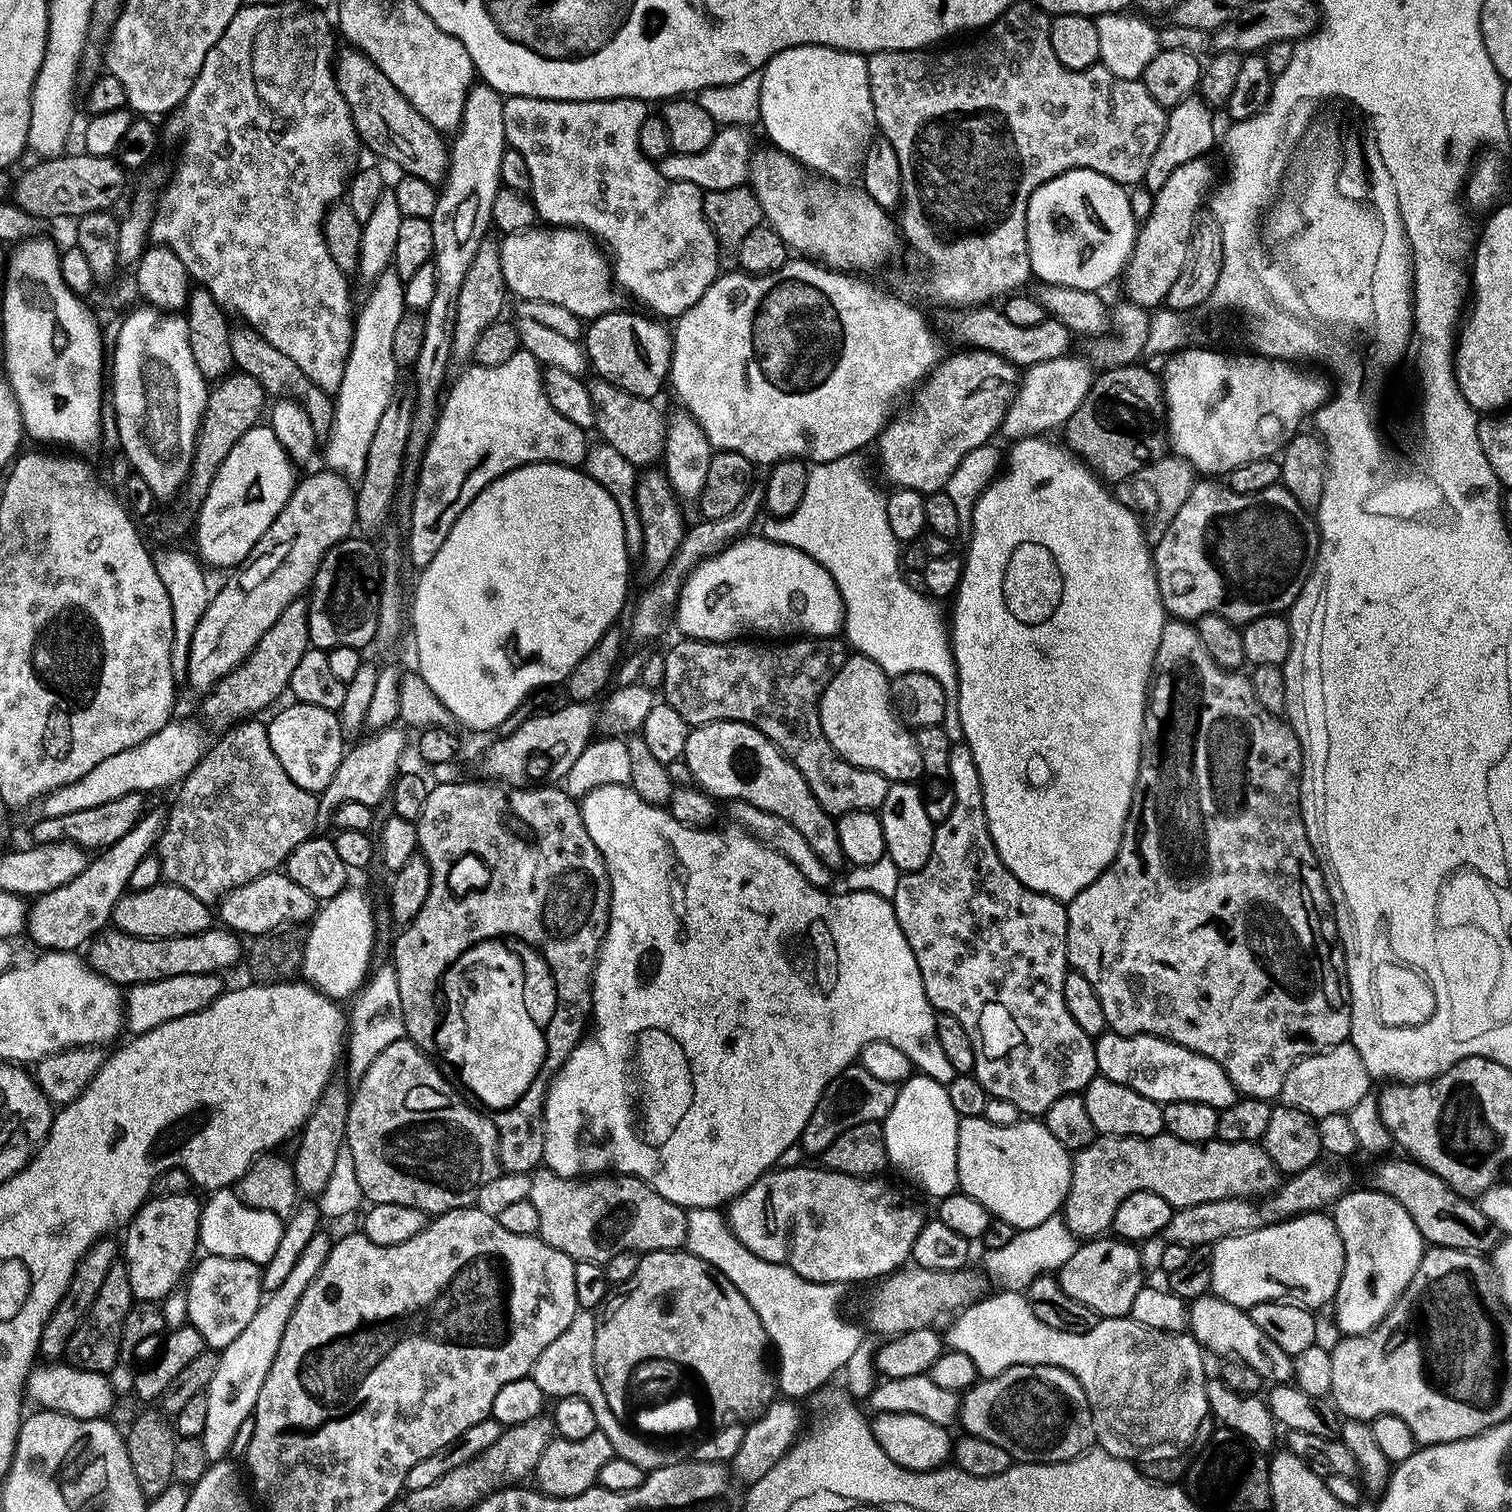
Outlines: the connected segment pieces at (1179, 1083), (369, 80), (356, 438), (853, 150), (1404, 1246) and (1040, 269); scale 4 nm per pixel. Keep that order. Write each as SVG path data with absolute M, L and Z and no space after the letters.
M1108 1030L1104 1035L1095 1037L1095 1042L1096 1071L1099 1075L1110 1078L1122 1086L1130 1086L1138 1090L1138 1094L1146 1094L1146 1098L1158 1102L1161 1106L1179 1100L1189 1100L1190 1102L1202 1102L1206 1106L1214 1106L1219 1110L1229 1108L1238 1099L1236 1087L1230 1082L1226 1070L1218 1066L1218 1062L1194 1050L1184 1048L1174 1043L1173 1040L1164 1040L1161 1036L1123 1036Z
M351 46L337 51L334 71L336 84L350 110L361 145L376 156L384 155L393 160L401 168L401 173L417 176L437 186L443 184L448 175L449 141L437 128L430 126L430 122L426 122L426 118L422 118L402 94L398 94L398 86L394 86L394 82L390 82L390 78L386 78L366 54Z
M389 266L383 274L374 281L372 293L365 300L364 305L359 305L354 316L354 327L352 330L352 345L348 351L348 358L344 361L344 374L340 389L334 393L334 403L336 406L336 417L332 423L332 428L326 434L328 445L323 445L323 462L333 472L340 473L349 482L359 481L366 466L366 454L370 451L370 442L374 439L374 429L378 426L378 421L382 419L382 413L386 411L386 405L390 403L390 398L396 392L398 381L398 369L394 362L394 329L398 322L402 322L405 314L404 306L404 280L397 274L395 267Z
M803 44L787 48L765 64L761 76L759 123L769 136L771 147L794 157L805 169L822 172L832 182L852 182L861 175L868 144L877 131L874 102L870 98L868 61L861 53L830 46Z
M1349 1190L1334 1205L1336 1229L1344 1243L1344 1273L1342 1282L1338 1282L1334 1309L1336 1324L1344 1336L1360 1336L1382 1322L1396 1299L1406 1290L1410 1278L1414 1278L1414 1270L1418 1270L1426 1251L1426 1245L1420 1239L1420 1231L1414 1226L1410 1214L1406 1214L1406 1210L1402 1210L1394 1198L1375 1190L1367 1191Z
M1071 168L1050 182L1040 184L1026 206L1026 238L1030 252L1030 266L1037 281L1058 286L1070 286L1078 290L1104 290L1112 279L1119 277L1125 264L1132 257L1136 241L1138 216L1132 213L1125 185L1116 184L1110 178L1085 168Z

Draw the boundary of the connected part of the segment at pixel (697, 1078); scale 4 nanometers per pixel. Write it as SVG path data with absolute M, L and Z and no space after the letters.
M603 783L599 787L588 790L579 801L582 822L590 834L590 838L598 846L599 852L603 856L604 864L607 867L608 880L611 883L611 910L609 912L607 933L600 945L600 952L596 960L596 970L594 973L594 1003L593 1021L596 1030L590 1036L581 1039L576 1045L576 1049L568 1055L566 1062L551 1077L552 1085L548 1088L548 1097L542 1100L543 1107L543 1134L544 1134L544 1156L543 1163L554 1174L559 1176L575 1176L577 1178L588 1178L593 1174L604 1174L611 1170L616 1174L625 1176L636 1176L640 1180L645 1180L649 1186L662 1198L680 1205L681 1208L689 1210L691 1208L715 1208L727 1205L729 1200L733 1200L738 1193L744 1192L754 1183L763 1172L769 1171L777 1163L776 1160L791 1144L795 1145L800 1139L802 1130L806 1125L812 1123L812 1116L818 1111L816 1104L820 1100L820 1095L824 1092L824 1087L835 1078L839 1072L847 1070L851 1064L857 1063L862 1046L866 1042L875 1040L885 1040L893 1046L898 1046L908 1058L910 1058L917 1073L934 1078L934 1082L945 1086L951 1085L952 1079L957 1079L958 1074L954 1066L950 1066L950 1061L946 1058L946 1053L942 1050L942 1042L938 1042L938 1030L936 1029L937 1013L934 1011L932 1003L926 998L926 990L922 986L922 974L918 970L918 962L914 958L914 950L910 950L910 942L902 934L898 926L896 909L892 907L891 899L884 899L876 893L844 890L841 896L828 897L825 889L816 888L803 877L798 869L780 852L761 844L752 836L748 835L743 828L731 826L724 833L714 832L705 828L685 827L676 818L671 816L669 809L657 804L650 804L642 799L631 786L623 783Z

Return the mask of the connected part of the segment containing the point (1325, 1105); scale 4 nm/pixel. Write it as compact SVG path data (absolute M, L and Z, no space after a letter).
M1345 1042L1335 1044L1327 1052L1315 1052L1305 1060L1300 1060L1286 1074L1286 1082L1282 1086L1279 1099L1289 1108L1297 1108L1314 1118L1321 1118L1328 1115L1338 1115L1340 1113L1351 1113L1351 1108L1356 1108L1364 1100L1364 1095L1368 1092L1370 1077L1366 1070L1366 1062L1358 1054L1358 1050L1352 1043Z

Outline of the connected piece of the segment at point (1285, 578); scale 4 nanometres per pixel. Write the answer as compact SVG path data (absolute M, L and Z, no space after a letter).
M1208 478L1201 480L1204 480L1201 484L1200 481L1193 483L1192 489L1190 490L1190 498L1186 498L1186 502L1182 502L1182 510L1178 510L1178 514L1174 514L1174 522L1170 522L1170 526L1166 526L1166 534L1162 534L1155 541L1156 544L1154 544L1156 581L1158 582L1160 597L1164 603L1165 613L1169 617L1185 622L1195 622L1201 620L1203 616L1215 614L1226 618L1234 625L1243 626L1249 624L1254 618L1275 616L1291 608L1292 604L1298 598L1304 583L1308 579L1313 564L1316 562L1316 550L1322 544L1322 540L1317 535L1317 525L1314 523L1313 517L1305 512L1302 506L1298 506L1296 499L1282 486L1263 489L1260 492L1250 493L1248 495L1240 495L1232 492L1223 483L1222 485L1216 484L1220 482L1213 482Z

